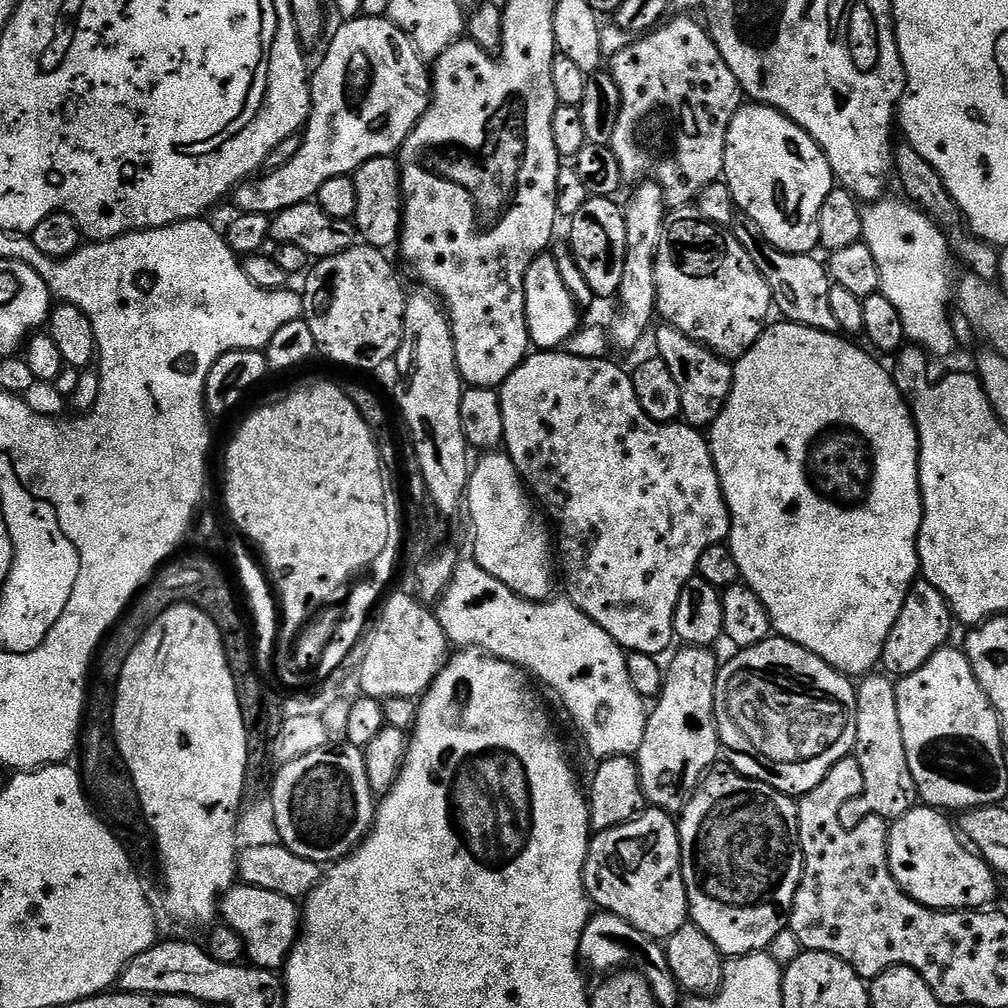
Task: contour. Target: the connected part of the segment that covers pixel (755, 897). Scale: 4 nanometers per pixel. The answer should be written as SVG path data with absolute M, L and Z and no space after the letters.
M713 770L704 777L696 793L692 796L692 801L685 806L684 811L679 813L678 827L680 830L680 869L682 878L686 882L686 894L688 895L688 915L691 923L696 924L718 946L721 954L728 958L738 956L748 956L752 952L765 951L775 940L775 936L786 928L790 920L792 903L796 897L796 891L802 878L804 869L804 856L800 852L800 839L798 838L798 804L791 796L784 792L774 790L757 780L751 780L745 776L740 776L731 770Z

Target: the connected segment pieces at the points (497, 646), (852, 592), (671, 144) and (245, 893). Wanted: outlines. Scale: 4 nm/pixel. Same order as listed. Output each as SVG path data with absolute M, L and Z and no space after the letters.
M457 559L450 584L434 608L449 645L460 650L479 650L485 656L505 660L521 670L527 670L537 681L540 679L542 683L549 684L560 695L565 710L572 715L593 761L599 762L611 756L635 757L638 746L642 746L642 734L646 734L649 709L644 708L645 697L639 696L634 686L630 686L625 649L616 644L614 638L598 626L598 622L575 608L571 600L549 598L534 606L533 601L524 600L498 582L494 574L486 574L476 559L467 559Z
M791 322L779 323L773 323L749 352L735 361L728 401L706 432L708 449L712 452L712 461L728 504L730 531L727 543L734 554L734 562L738 562L741 581L758 594L772 620L775 635L784 636L818 654L818 658L845 676L860 678L871 673L875 664L877 667L881 663L886 638L890 638L890 630L894 630L894 622L898 622L898 614L902 614L902 602L906 602L920 572L920 556L916 553L916 539L924 517L924 500L920 497L920 439L908 401L892 381L891 371L883 368L875 360L875 355L867 356L856 342L843 335L819 332Z
M688 14L673 15L667 22L661 23L659 26L651 29L647 34L633 39L631 44L610 60L610 66L612 66L612 68L610 67L610 74L616 79L616 85L620 91L618 120L614 126L614 136L610 145L614 152L614 158L618 160L618 166L624 175L625 181L643 182L653 180L662 190L664 203L668 206L684 206L680 204L691 205L696 197L700 195L702 189L717 183L723 177L726 134L728 133L728 127L734 118L734 114L742 106L740 83L738 82L738 78L734 78L734 70L730 70L730 66L726 66L726 58L722 58L722 54L718 54L718 46L712 41L712 36L709 34L707 27L699 19L697 19L698 21L691 20L690 17L692 16Z
M240 882L220 897L218 912L223 923L240 935L247 959L255 967L283 969L302 927L302 908L293 897Z

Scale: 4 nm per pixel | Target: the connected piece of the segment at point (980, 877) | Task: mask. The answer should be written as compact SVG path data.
M917 806L891 821L888 829L888 861L898 886L926 908L937 910L984 910L996 896L997 873L971 847L962 843L962 837L939 808Z

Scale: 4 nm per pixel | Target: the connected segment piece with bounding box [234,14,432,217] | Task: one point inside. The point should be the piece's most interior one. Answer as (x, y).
(372, 88)

